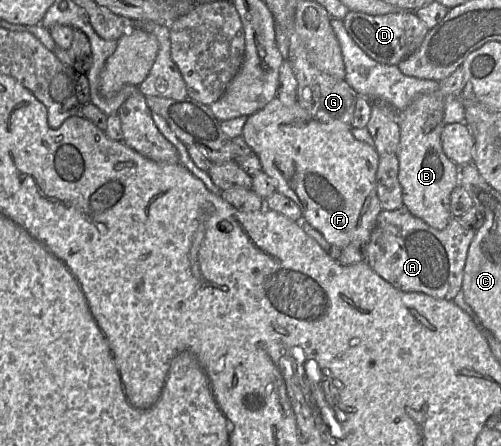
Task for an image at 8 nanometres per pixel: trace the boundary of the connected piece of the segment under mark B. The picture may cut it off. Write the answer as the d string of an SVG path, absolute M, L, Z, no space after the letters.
M460 66L450 77L440 82L437 91L417 97L404 111L397 113L400 145L397 152L398 180L402 187L403 206L429 226L443 230L452 218L450 196L459 185L459 167L442 149L441 134L445 126L446 103L460 97L464 70Z

